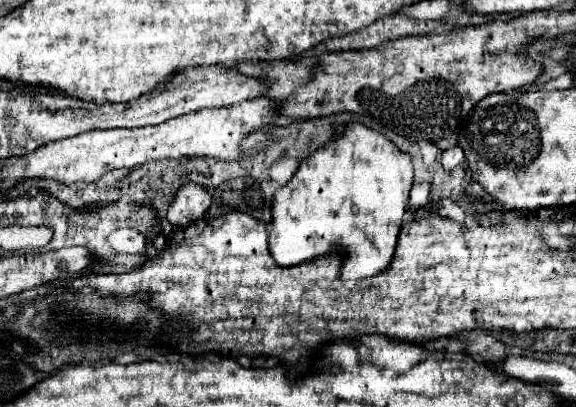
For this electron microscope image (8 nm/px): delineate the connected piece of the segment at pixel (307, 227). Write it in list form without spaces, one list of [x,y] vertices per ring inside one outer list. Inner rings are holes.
[[[349,123],[337,141],[317,149],[307,159],[303,159],[293,179],[273,195],[269,251],[275,263],[281,267],[295,267],[297,263],[307,263],[309,259],[339,253],[345,257],[343,265],[345,281],[367,279],[387,271],[395,255],[403,209],[407,209],[411,185],[413,185],[411,157],[403,153],[385,135],[365,127],[363,123]]]

